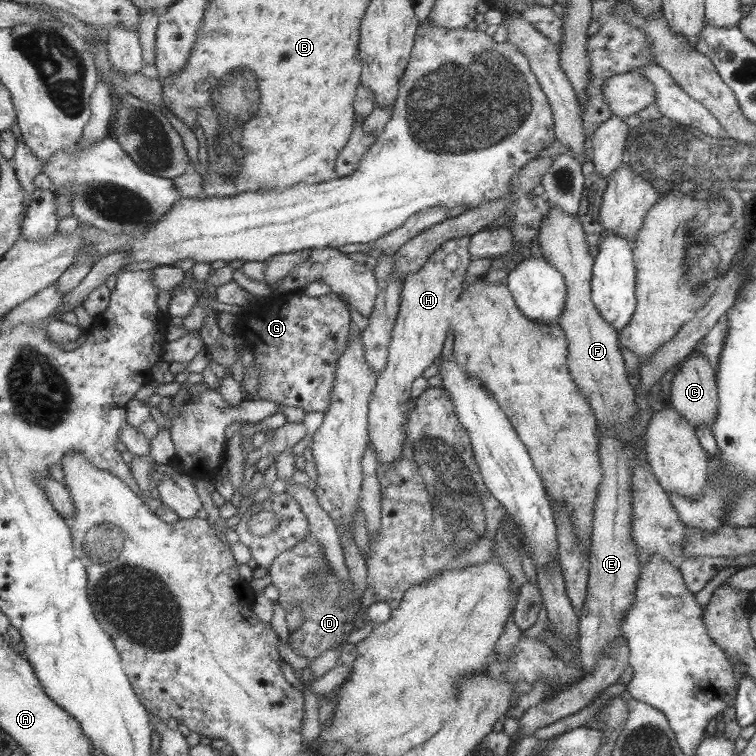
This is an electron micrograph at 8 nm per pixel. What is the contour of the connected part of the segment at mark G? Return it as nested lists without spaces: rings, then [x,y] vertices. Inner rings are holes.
[[[304,291],[292,294],[273,294],[259,300],[254,312],[237,316],[237,331],[254,355],[253,363],[261,377],[258,399],[274,402],[276,405],[302,408],[305,414],[326,412],[333,402],[332,386],[336,378],[338,360],[349,345],[349,334],[353,328],[348,302],[340,300],[338,294],[308,296]]]

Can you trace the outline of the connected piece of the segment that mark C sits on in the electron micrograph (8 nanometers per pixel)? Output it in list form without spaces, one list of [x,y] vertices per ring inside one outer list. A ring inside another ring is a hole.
[[[690,353],[676,370],[671,382],[670,406],[696,428],[708,425],[710,428],[721,410],[720,398],[716,398],[716,380],[713,365],[702,353]]]

